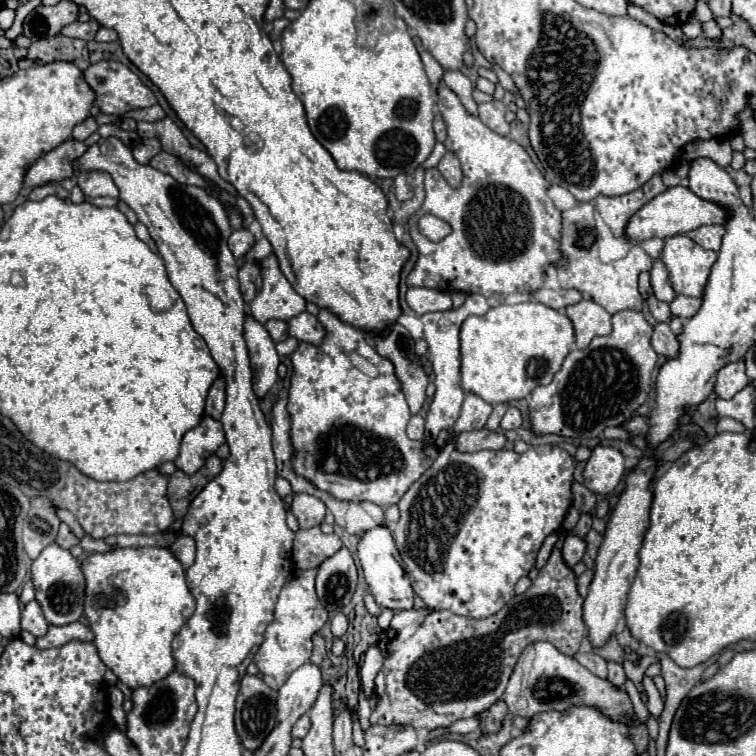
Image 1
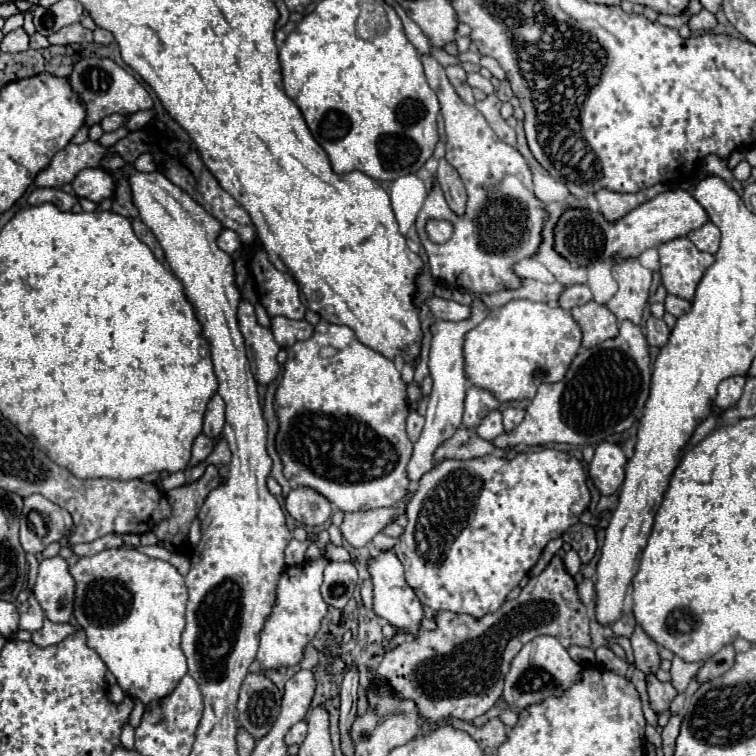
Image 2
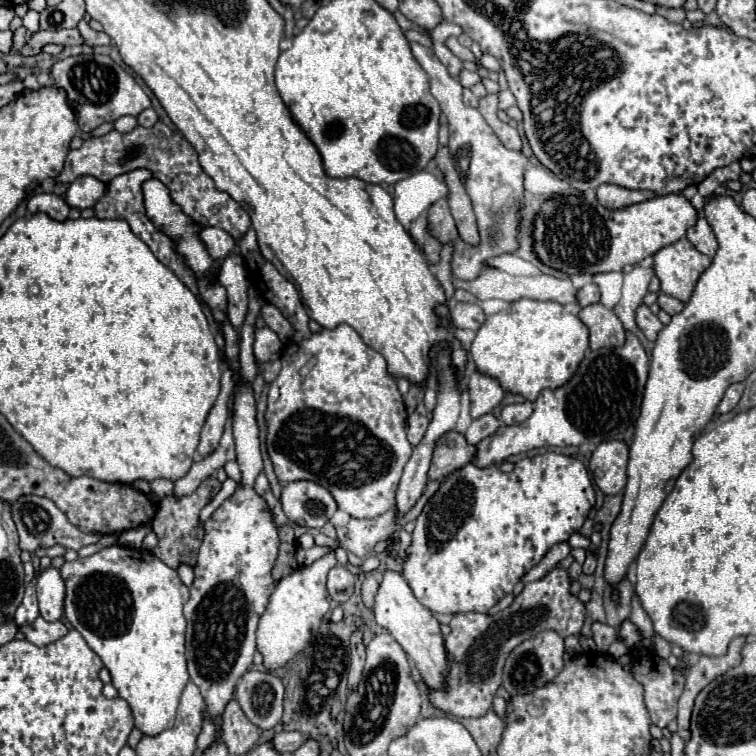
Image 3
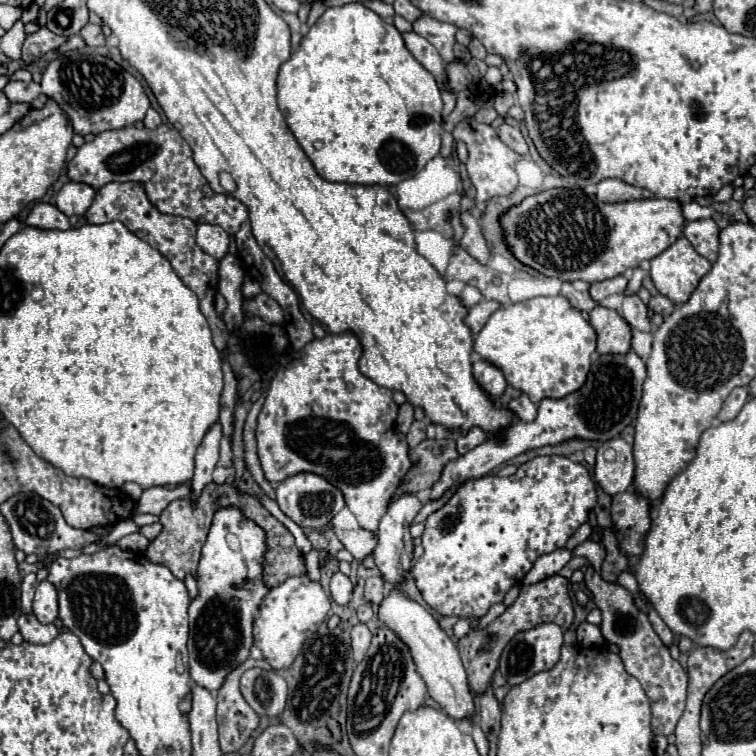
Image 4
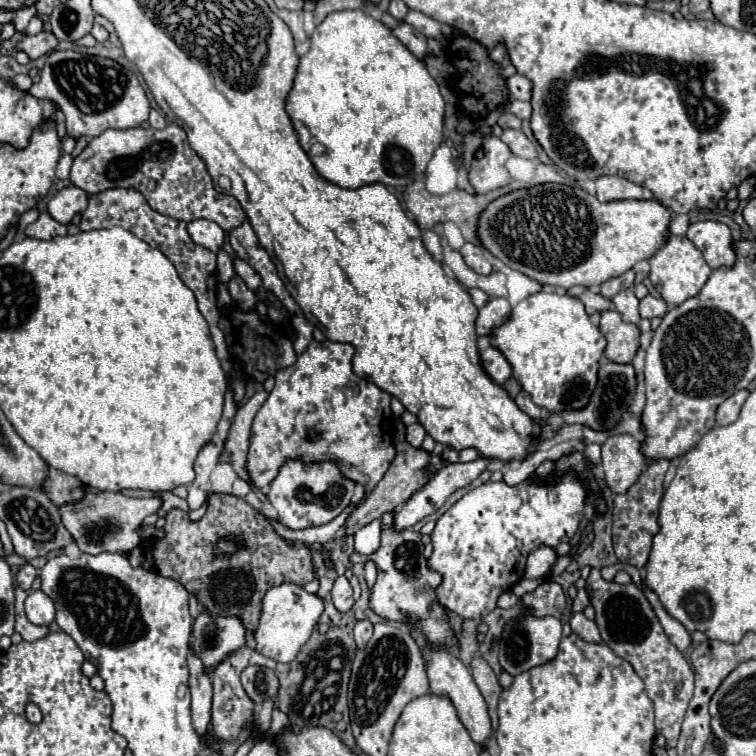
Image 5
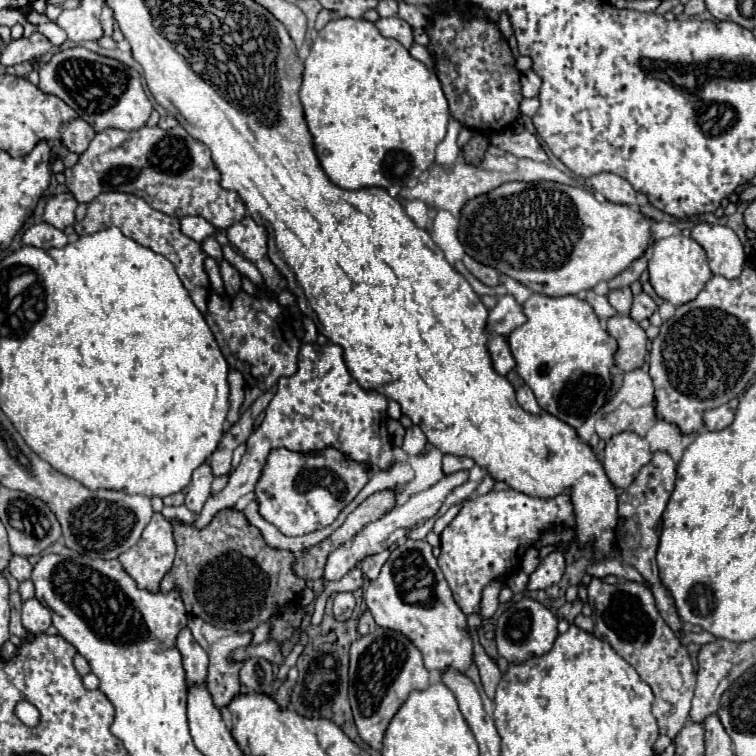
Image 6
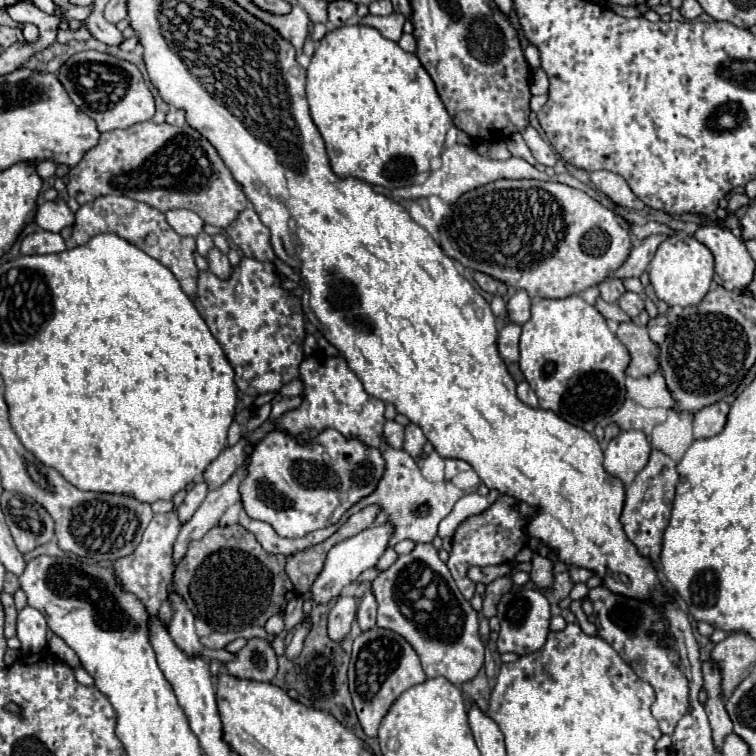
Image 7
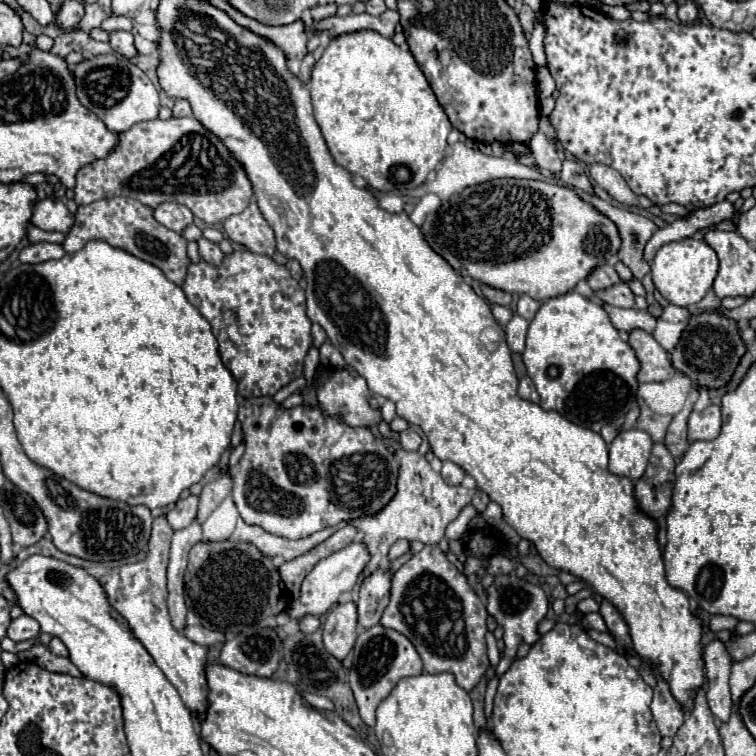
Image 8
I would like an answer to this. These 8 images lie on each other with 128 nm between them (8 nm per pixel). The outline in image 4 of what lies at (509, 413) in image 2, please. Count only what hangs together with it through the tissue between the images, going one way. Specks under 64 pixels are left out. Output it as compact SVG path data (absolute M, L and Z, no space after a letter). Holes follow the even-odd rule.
M520 394L518 398L514 398L508 408L516 414L518 420L522 422L532 422L536 416L538 416L538 410L536 410L536 404L530 402L530 398L526 394Z

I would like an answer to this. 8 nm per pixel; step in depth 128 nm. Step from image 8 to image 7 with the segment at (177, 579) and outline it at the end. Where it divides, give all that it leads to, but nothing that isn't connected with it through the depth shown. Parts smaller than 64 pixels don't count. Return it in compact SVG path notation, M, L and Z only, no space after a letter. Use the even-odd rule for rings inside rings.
M244 466L224 486L220 486L218 490L208 492L208 496L204 498L204 502L200 504L196 514L190 518L190 522L182 524L180 534L178 534L176 542L174 542L174 554L172 554L174 564L178 564L186 556L188 544L192 540L200 540L210 528L216 526L216 520L222 516L222 512L230 504L236 504L240 500L238 486L240 486L242 478L244 478ZM170 592L170 602L172 602L172 618L168 624L168 632L170 632L172 640L186 654L200 654L202 644L194 630L192 612L186 608L186 604L178 592Z

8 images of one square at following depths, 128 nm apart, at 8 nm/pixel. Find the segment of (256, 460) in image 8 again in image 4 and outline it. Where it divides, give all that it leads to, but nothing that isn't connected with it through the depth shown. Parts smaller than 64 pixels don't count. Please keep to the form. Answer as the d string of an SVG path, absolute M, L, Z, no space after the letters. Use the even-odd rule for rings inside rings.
M300 472L300 474L288 476L286 480L282 480L276 486L276 502L280 510L288 518L292 518L298 526L312 528L312 530L324 528L346 506L344 494L336 486L332 486L324 476L318 476L312 472Z

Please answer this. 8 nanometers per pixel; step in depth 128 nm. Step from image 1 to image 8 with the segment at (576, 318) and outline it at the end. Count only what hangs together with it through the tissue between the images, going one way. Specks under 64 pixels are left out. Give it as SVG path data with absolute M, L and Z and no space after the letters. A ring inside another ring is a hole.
M644 330L630 332L628 344L634 348L642 364L638 372L638 382L664 382L676 374L668 352L654 340L652 334Z

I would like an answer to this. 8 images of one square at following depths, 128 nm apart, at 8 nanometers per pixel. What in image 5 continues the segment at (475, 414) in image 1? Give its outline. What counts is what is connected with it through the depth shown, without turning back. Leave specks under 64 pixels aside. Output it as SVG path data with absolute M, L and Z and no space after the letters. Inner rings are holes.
M494 346L486 348L484 352L480 352L480 358L482 358L484 370L488 372L488 376L496 384L504 384L512 376L512 368L510 368L508 360L504 358L504 354L498 348L494 348Z

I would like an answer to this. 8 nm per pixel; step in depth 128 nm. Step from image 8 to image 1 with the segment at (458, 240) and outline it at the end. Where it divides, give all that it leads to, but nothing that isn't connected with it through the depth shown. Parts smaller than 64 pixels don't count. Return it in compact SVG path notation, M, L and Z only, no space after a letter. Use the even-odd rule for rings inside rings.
M674 186L668 188L666 192L658 194L654 200L650 200L648 204L644 204L626 224L624 236L628 240L648 240L648 238L668 238L668 236L676 236L676 234L686 234L690 230L696 230L704 224L724 224L726 220L726 212L724 208L706 202L702 198L698 198L692 190L688 190L686 186ZM580 230L578 232L578 240L576 240L578 248L588 250L594 242L596 242L596 230Z

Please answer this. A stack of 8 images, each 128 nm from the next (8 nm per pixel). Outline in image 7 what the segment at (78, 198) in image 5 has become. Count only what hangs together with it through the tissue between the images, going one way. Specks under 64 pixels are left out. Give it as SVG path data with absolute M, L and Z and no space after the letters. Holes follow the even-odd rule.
M52 200L52 202L42 202L38 206L34 220L42 230L60 232L62 228L74 224L74 214L70 212L64 200Z

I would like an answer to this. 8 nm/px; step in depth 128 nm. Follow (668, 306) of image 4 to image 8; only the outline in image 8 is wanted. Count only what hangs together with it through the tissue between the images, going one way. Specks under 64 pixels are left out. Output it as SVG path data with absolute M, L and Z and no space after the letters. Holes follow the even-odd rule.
M618 282L606 290L594 292L594 296L610 306L618 306L618 308L632 308L634 306L634 294L626 282Z

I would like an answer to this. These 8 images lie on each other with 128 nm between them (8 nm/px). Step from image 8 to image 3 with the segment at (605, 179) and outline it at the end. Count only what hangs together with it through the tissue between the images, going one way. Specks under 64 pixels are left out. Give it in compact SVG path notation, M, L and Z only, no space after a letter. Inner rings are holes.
M602 184L596 192L598 196L598 202L610 210L616 210L616 208L624 208L624 206L630 206L630 204L638 204L638 202L644 202L656 196L652 191L647 190L631 190L628 188L622 188L622 186L616 186L616 184Z

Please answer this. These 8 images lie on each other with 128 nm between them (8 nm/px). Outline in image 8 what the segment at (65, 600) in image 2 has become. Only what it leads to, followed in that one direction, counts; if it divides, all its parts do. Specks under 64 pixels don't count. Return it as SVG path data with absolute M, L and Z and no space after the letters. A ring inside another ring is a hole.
M26 614L12 620L12 624L8 626L8 638L12 638L14 642L24 642L24 640L36 638L38 634L40 634L40 626L36 624L36 620L32 620Z

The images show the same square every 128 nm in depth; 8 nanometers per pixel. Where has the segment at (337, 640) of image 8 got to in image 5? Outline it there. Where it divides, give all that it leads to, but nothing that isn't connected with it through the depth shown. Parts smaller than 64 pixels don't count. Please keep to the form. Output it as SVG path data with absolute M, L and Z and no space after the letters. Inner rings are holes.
M338 576L334 582L334 590L332 590L332 602L336 606L338 612L348 612L354 606L354 598L352 598L352 586L344 576Z

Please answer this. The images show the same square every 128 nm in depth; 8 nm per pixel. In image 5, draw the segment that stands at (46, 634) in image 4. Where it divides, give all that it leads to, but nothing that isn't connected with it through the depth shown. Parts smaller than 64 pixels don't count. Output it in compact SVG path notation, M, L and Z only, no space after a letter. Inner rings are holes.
M16 588L16 626L14 630L26 640L26 642L34 642L40 640L48 634L48 626L34 626L28 622L26 614L24 614L24 600L26 600L28 592L24 588Z

